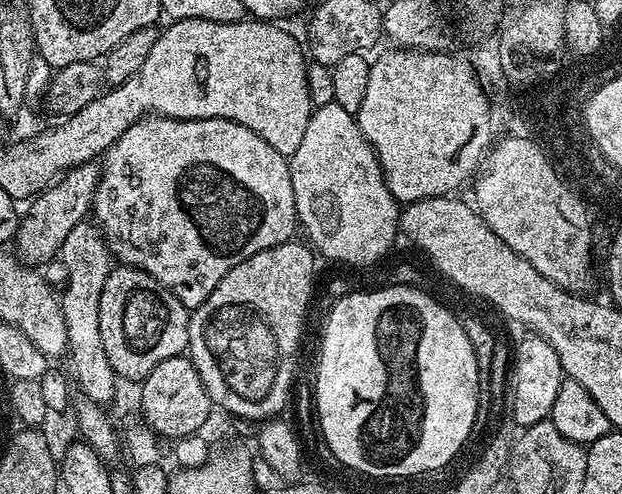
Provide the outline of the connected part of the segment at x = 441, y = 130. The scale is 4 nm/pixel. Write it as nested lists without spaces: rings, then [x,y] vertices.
[[[389,49],[370,65],[368,89],[364,105],[356,116],[358,127],[378,155],[386,184],[399,204],[418,199],[437,199],[449,196],[462,182],[469,180],[478,169],[483,155],[491,144],[489,115],[491,100],[482,92],[478,79],[453,54],[413,49]]]

